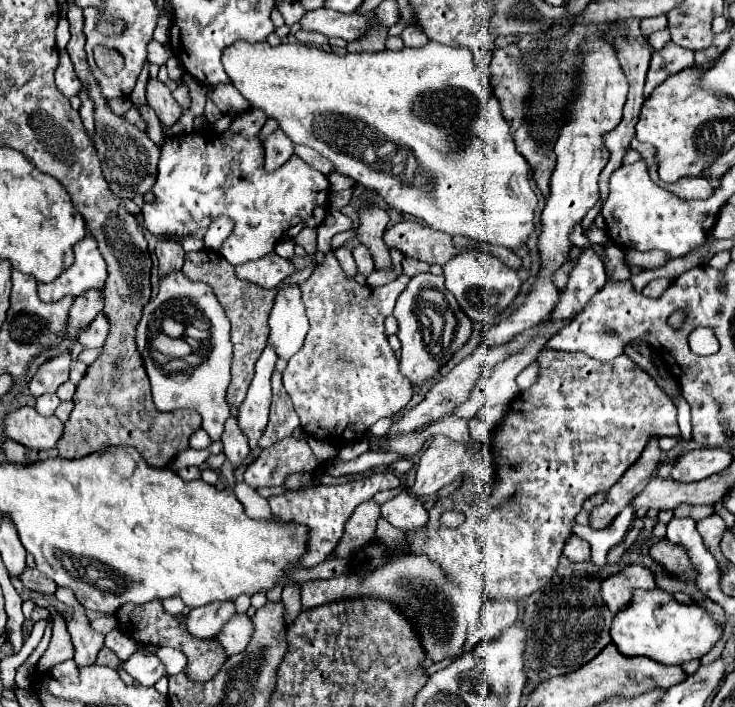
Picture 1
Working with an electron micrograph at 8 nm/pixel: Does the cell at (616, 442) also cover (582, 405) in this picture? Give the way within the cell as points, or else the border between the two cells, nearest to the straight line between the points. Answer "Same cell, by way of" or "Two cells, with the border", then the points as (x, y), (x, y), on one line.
Same cell, by way of (601, 426)

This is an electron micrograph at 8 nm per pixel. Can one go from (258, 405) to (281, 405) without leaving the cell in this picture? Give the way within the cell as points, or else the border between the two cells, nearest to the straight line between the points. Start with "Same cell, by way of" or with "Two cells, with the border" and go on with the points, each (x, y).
Two cells, with the border (258, 445), (258, 441), (266, 430), (269, 421), (269, 408), (272, 398), (271, 376), (274, 372)

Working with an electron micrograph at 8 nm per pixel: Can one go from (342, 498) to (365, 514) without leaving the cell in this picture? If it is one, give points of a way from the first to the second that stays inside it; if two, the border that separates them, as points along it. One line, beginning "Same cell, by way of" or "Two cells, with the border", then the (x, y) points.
Two cells, with the border (334, 552), (344, 534), (346, 523), (354, 514), (356, 507), (366, 501), (373, 500)

